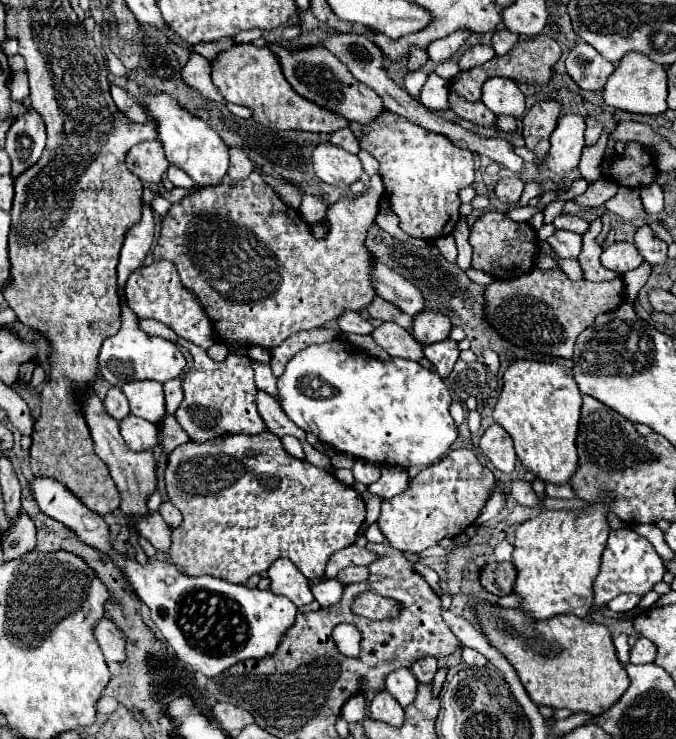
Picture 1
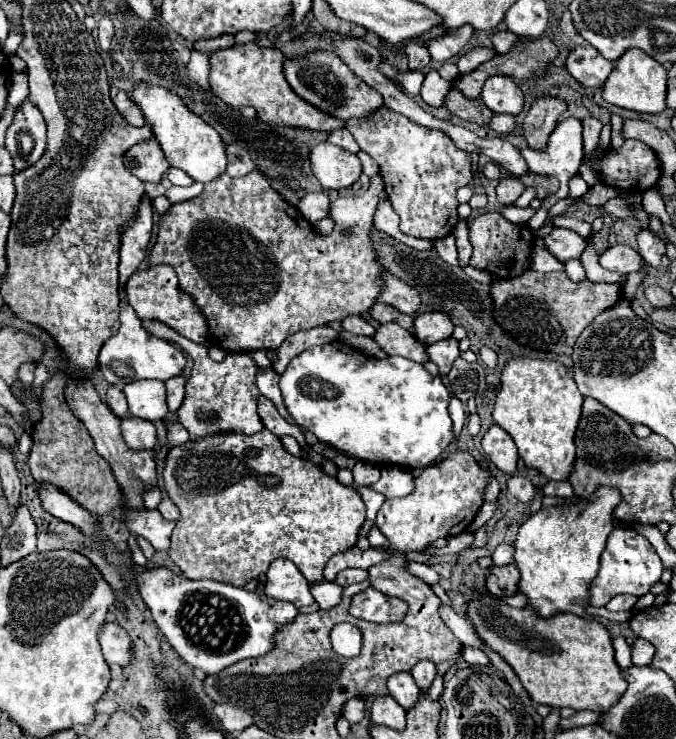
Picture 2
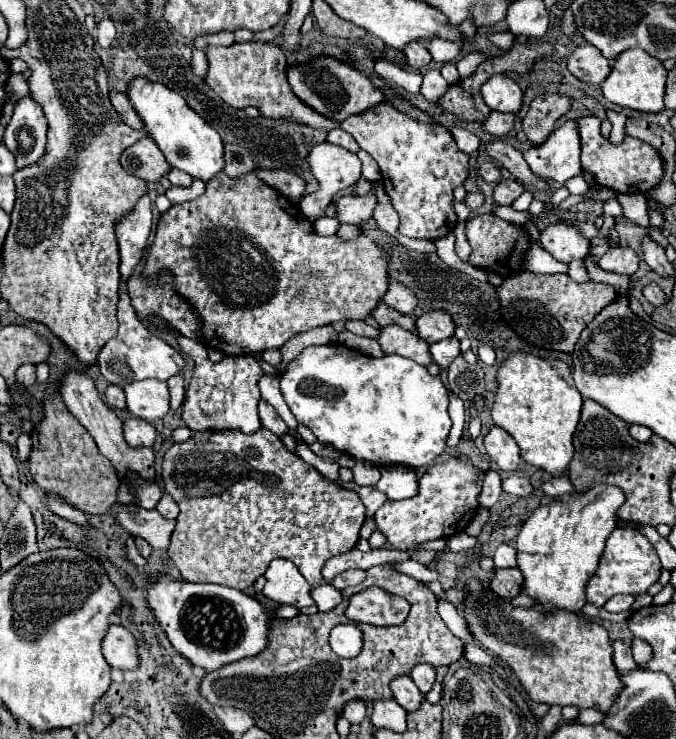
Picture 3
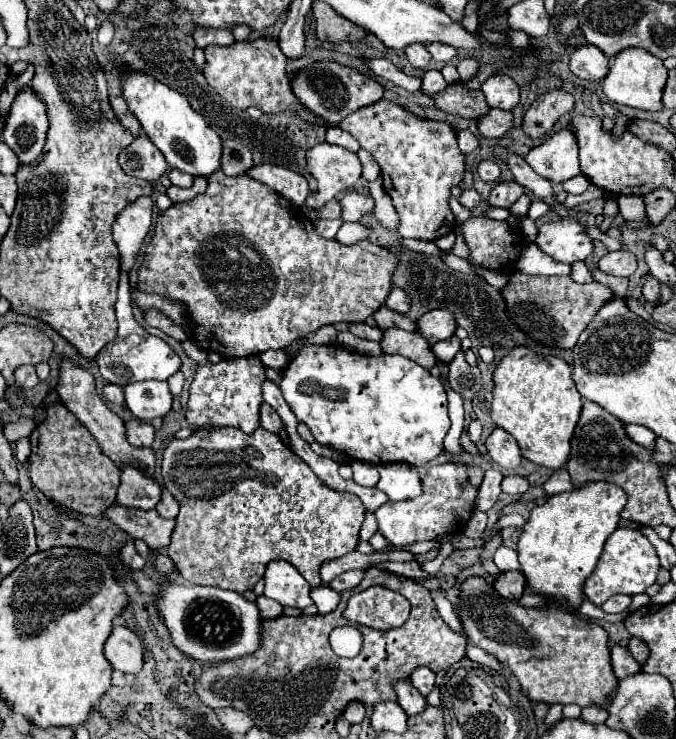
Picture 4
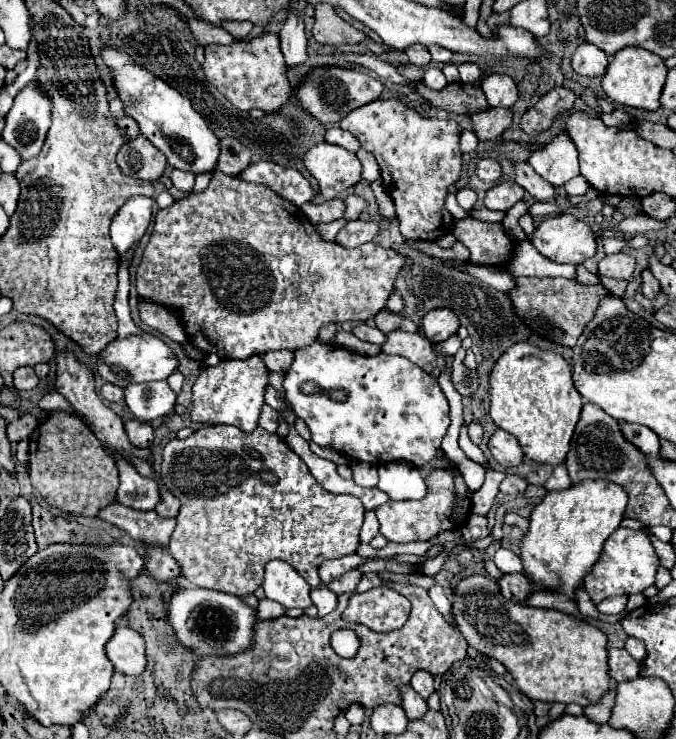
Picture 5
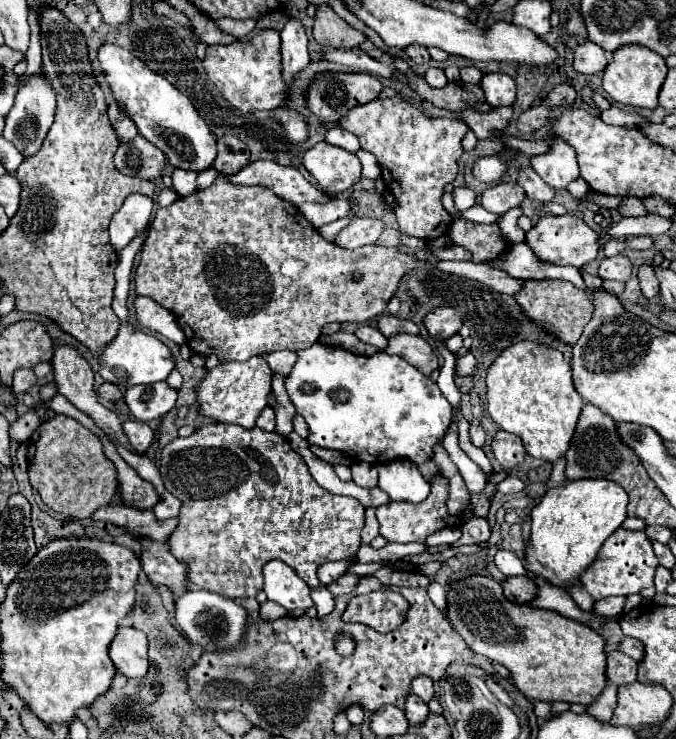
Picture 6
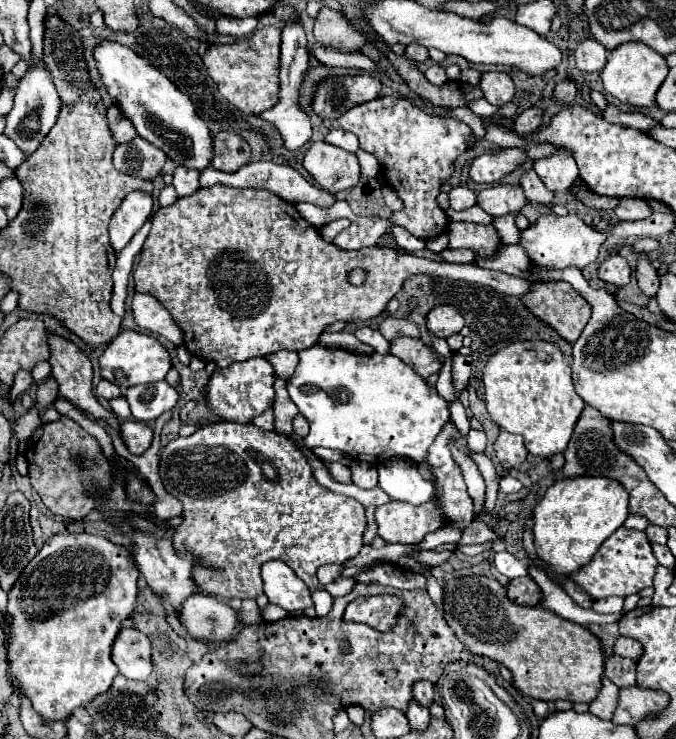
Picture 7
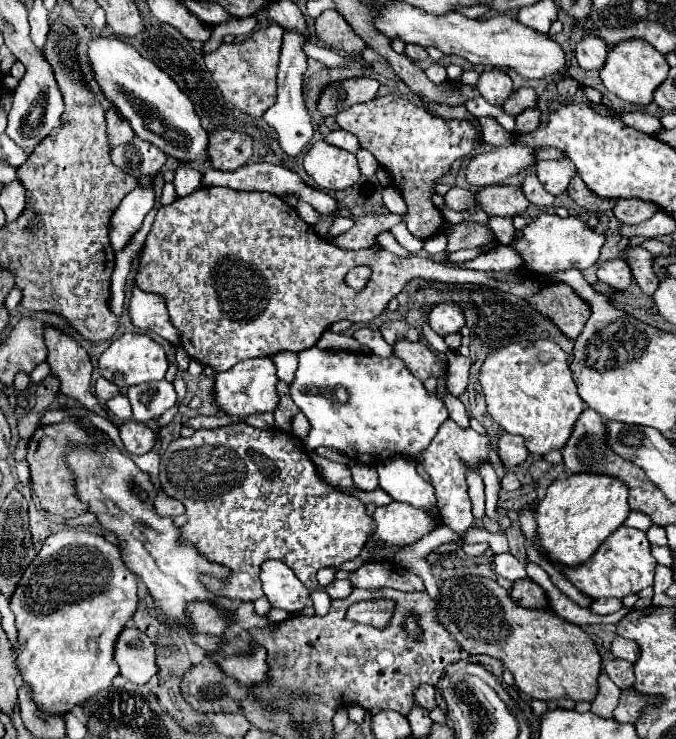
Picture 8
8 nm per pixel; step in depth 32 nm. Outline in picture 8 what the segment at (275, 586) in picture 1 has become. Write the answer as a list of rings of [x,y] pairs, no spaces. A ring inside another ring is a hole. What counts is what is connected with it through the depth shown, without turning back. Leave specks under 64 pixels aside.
[[[268,560],[260,572],[264,596],[274,608],[286,612],[298,612],[304,606],[312,606],[308,588],[296,578],[296,574],[280,560]]]

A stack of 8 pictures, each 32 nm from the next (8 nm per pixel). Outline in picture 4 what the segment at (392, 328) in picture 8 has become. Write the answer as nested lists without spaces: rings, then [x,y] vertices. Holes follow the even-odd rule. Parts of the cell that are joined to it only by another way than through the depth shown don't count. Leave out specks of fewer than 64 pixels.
[[[382,306],[376,314],[374,314],[374,320],[378,324],[380,330],[388,330],[388,328],[402,328],[402,330],[408,330],[408,332],[416,332],[416,324],[404,316],[404,314],[396,314],[392,310],[388,310],[386,306]]]

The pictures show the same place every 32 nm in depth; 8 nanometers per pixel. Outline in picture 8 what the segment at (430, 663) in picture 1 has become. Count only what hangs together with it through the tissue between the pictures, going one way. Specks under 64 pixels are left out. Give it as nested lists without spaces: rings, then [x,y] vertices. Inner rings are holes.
[[[422,684],[416,690],[416,704],[424,710],[434,710],[436,708],[436,690],[434,690],[434,686]]]

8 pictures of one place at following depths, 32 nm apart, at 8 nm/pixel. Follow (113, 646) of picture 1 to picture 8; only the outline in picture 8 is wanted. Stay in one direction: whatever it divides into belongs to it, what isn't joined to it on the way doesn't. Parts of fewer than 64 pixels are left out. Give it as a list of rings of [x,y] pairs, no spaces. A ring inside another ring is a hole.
[[[138,628],[122,630],[114,658],[120,666],[120,674],[134,684],[148,684],[150,678],[158,674],[154,644]]]

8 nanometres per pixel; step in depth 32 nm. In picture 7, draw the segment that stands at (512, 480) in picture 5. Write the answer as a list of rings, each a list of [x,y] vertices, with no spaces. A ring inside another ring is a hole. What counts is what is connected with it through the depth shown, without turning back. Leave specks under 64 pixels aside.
[[[504,476],[502,480],[500,480],[500,492],[516,492],[516,490],[520,490],[522,488],[522,482],[518,480],[518,478],[514,478],[514,476]]]

